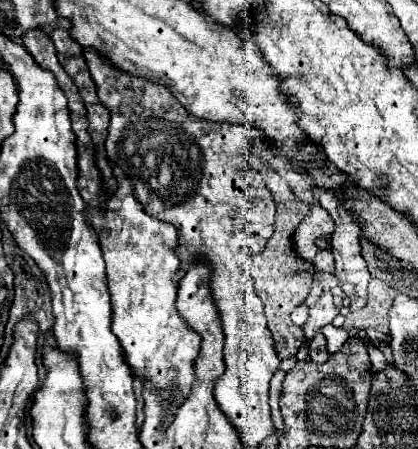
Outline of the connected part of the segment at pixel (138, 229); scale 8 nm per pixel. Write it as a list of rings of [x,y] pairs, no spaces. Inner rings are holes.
[[[28,31],[24,33],[22,41],[36,63],[54,73],[68,99],[72,131],[76,133],[76,149],[80,151],[76,185],[80,197],[86,203],[88,225],[92,225],[92,229],[98,233],[98,245],[102,247],[102,257],[106,261],[106,281],[112,301],[112,331],[120,339],[126,363],[132,373],[138,375],[142,381],[148,379],[152,389],[162,397],[162,405],[166,409],[162,427],[168,427],[168,423],[174,420],[177,407],[190,394],[194,381],[192,365],[200,351],[200,335],[190,331],[176,311],[176,273],[180,265],[180,259],[176,257],[176,229],[144,213],[142,205],[132,195],[132,181],[126,175],[120,177],[114,195],[106,201],[106,211],[100,213],[98,191],[102,189],[102,179],[94,163],[94,147],[86,131],[86,109],[78,95],[78,89],[72,83],[72,77],[60,65],[52,39],[48,39],[44,31]],[[172,387],[178,389],[177,395],[173,395]]]

